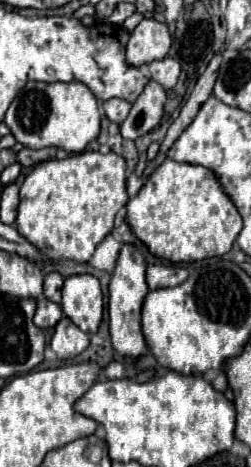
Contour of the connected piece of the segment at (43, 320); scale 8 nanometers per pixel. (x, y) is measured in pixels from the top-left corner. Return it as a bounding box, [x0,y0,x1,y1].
[33,297,63,329]

